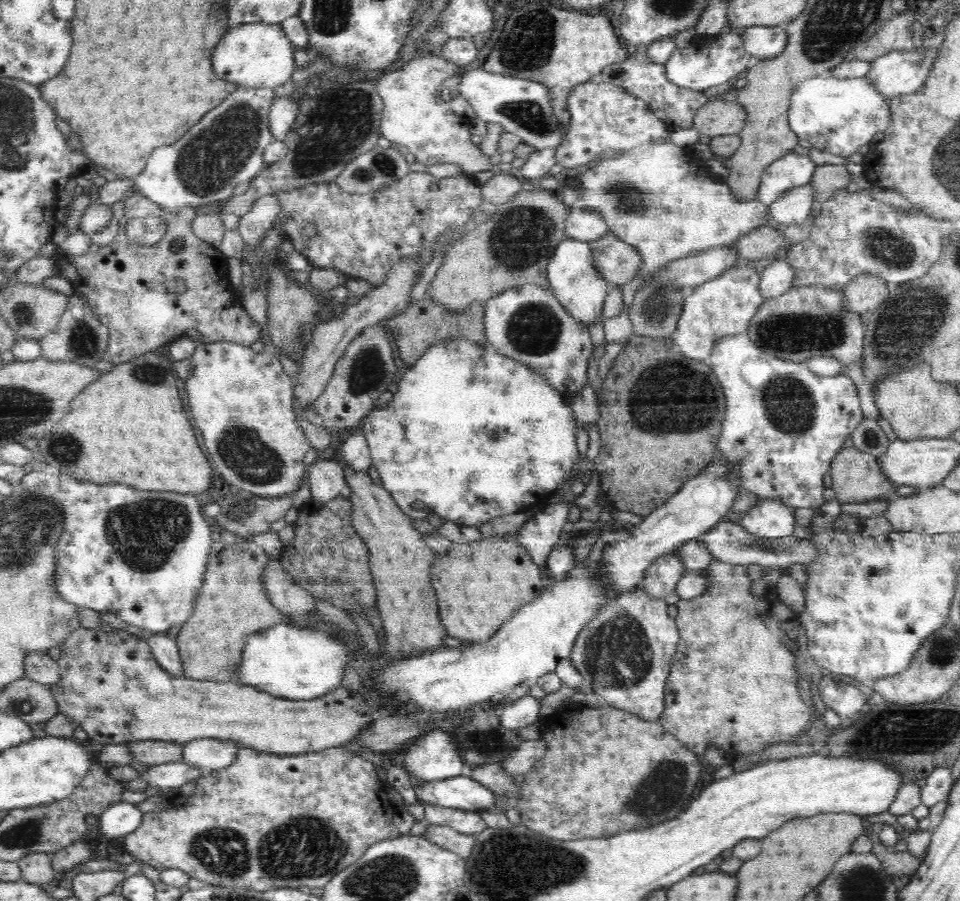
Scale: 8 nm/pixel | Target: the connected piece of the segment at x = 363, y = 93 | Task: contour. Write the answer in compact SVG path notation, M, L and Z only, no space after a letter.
M370 82L346 84L340 90L328 90L326 94L298 100L298 107L298 117L283 139L289 148L288 154L260 172L250 182L250 188L238 195L232 195L222 208L222 213L236 214L240 218L261 196L334 181L351 160L377 144L378 126L385 105L374 84Z

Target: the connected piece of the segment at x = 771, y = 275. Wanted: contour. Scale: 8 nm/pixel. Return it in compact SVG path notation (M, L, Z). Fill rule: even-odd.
M784 259L772 260L761 270L760 293L764 300L780 296L791 289L794 282L794 267Z

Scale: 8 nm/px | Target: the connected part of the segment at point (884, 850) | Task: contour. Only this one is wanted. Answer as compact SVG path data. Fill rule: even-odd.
M868 831L867 836L872 841L872 850L870 851L884 865L884 873L888 873L888 875L899 880L904 875L912 876L916 872L921 863L916 855L912 855L910 851L901 852L889 849L881 842L879 833L874 831Z

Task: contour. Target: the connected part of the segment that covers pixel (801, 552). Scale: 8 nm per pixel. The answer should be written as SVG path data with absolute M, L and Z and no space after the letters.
M721 521L714 528L708 530L702 537L696 539L697 542L704 542L707 550L711 552L714 560L738 565L760 565L762 567L774 566L781 570L794 566L794 564L804 564L810 566L818 558L818 547L810 540L798 539L793 536L776 540L756 537L742 528L742 524L732 521Z

